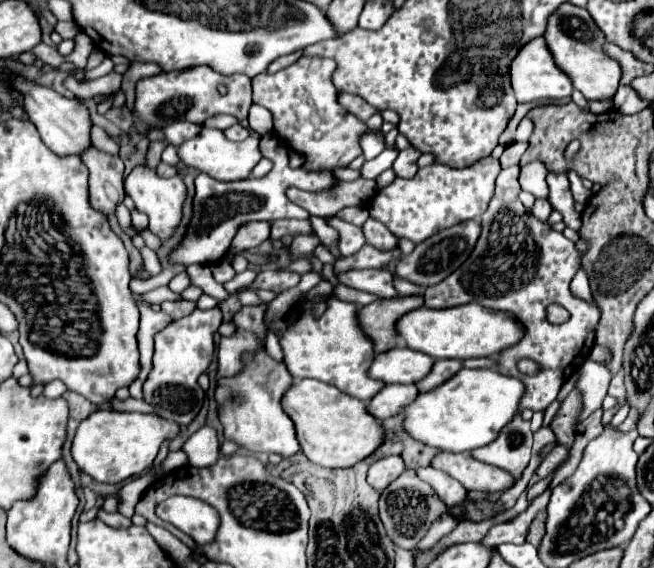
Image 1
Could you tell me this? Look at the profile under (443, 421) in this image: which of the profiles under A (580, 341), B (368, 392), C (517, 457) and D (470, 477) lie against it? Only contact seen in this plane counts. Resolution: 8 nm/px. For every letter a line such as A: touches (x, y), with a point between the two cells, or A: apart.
A: touches (518, 381)
B: apart
C: touches (497, 433)
D: touches (454, 452)

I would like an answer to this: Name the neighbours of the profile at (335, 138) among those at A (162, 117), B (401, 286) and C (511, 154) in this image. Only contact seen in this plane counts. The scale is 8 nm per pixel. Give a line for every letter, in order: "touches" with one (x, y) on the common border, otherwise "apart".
A: touches (252, 90)
B: apart
C: apart

